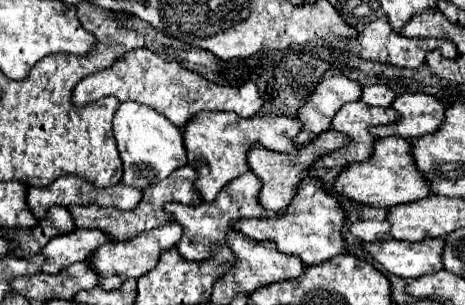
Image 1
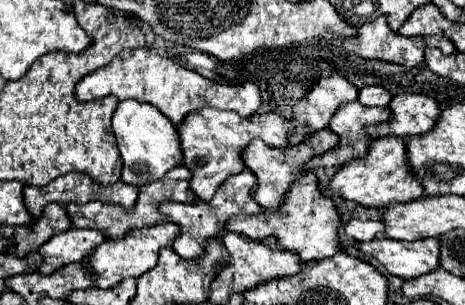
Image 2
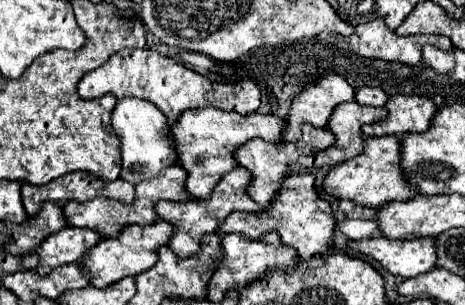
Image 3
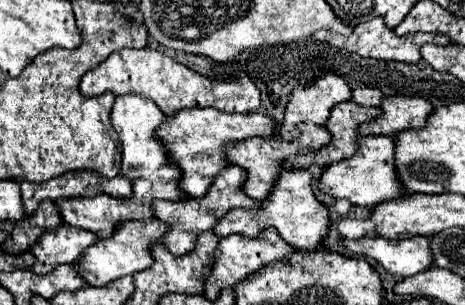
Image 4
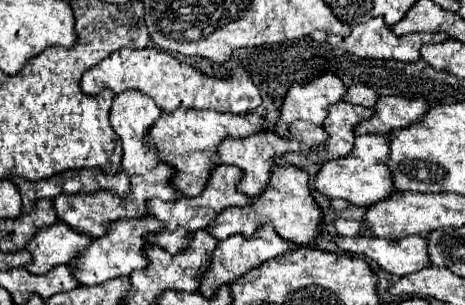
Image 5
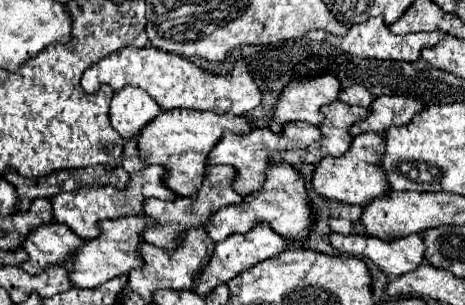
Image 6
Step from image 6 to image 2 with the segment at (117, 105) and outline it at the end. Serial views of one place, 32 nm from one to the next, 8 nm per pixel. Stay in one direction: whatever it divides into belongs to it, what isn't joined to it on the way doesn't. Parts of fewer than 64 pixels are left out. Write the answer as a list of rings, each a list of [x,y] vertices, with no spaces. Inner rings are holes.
[[[138,100],[120,102],[112,118],[112,128],[124,162],[122,182],[140,188],[164,178],[172,168],[184,164],[178,128],[162,112],[156,112],[156,108],[152,108],[150,104],[140,104]]]

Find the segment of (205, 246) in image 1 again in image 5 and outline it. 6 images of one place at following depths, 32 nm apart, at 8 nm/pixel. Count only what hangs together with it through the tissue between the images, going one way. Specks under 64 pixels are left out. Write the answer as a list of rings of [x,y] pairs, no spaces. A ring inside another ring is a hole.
[[[220,166],[220,168],[216,168],[216,172],[212,172],[212,180],[208,182],[208,188],[196,198],[180,198],[176,202],[164,202],[164,200],[158,200],[158,198],[150,200],[148,212],[164,224],[164,232],[160,232],[156,236],[150,236],[150,242],[160,244],[170,254],[184,252],[184,248],[190,246],[190,236],[196,230],[208,228],[216,220],[216,216],[220,212],[224,212],[228,208],[234,208],[234,206],[250,206],[252,198],[242,196],[242,192],[238,192],[238,188],[236,188],[240,178],[242,178],[240,168],[236,168],[236,166]]]

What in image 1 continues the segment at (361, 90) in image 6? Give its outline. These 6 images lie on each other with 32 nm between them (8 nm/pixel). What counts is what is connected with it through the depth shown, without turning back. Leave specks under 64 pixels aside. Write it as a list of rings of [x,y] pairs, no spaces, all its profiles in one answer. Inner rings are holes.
[[[374,84],[364,88],[362,102],[368,106],[390,106],[396,100],[396,92],[386,84]]]

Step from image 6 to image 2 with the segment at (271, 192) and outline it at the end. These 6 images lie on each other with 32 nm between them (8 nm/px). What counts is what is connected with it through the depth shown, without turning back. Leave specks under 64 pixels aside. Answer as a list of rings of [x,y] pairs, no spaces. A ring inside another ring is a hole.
[[[308,172],[300,176],[296,184],[292,184],[286,202],[278,210],[260,216],[236,216],[230,220],[226,230],[240,232],[252,240],[264,240],[268,236],[274,236],[280,250],[298,254],[302,262],[320,262],[340,252],[340,238],[338,238],[340,224],[342,224],[340,212],[336,210],[334,200],[326,198],[320,192],[318,178],[312,172]]]

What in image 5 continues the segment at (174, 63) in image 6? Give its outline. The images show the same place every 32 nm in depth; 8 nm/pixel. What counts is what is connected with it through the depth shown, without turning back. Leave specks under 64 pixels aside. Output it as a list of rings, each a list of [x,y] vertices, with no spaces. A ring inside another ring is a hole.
[[[158,48],[116,50],[100,64],[84,72],[80,88],[88,96],[96,96],[106,88],[110,88],[114,94],[122,94],[126,90],[138,90],[150,96],[164,112],[174,112],[176,108],[212,108],[218,112],[248,114],[260,106],[260,90],[256,88],[256,84],[252,82],[252,78],[244,68],[236,68],[232,78],[226,80],[210,78],[198,72],[196,68],[192,68],[190,64],[178,62],[174,56]]]

